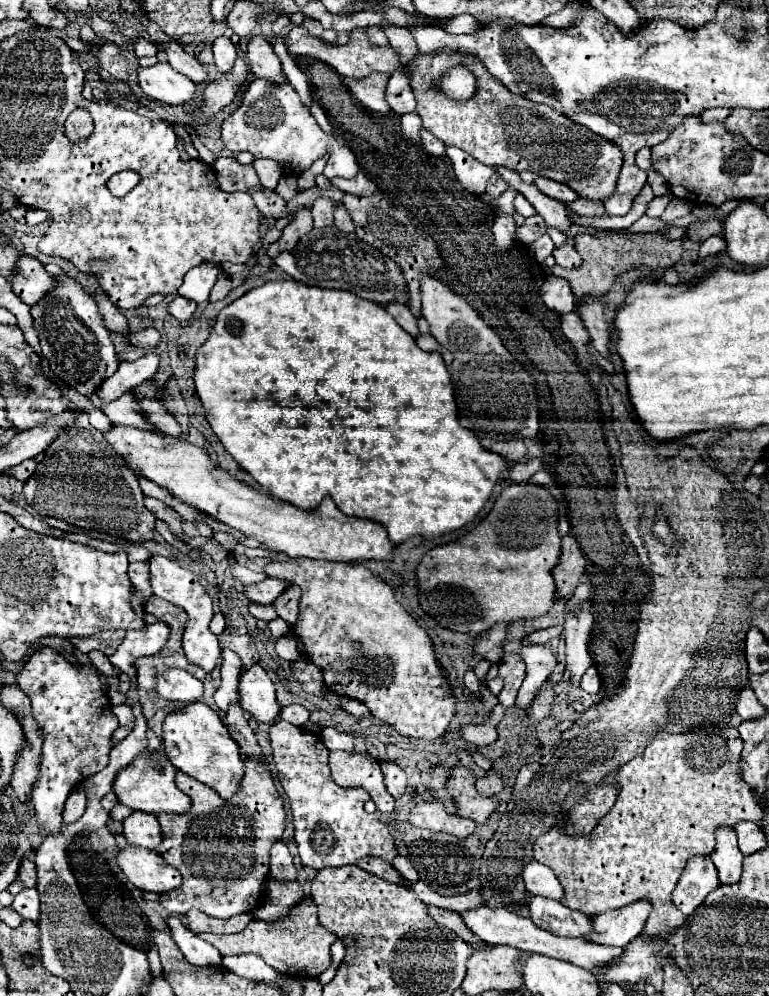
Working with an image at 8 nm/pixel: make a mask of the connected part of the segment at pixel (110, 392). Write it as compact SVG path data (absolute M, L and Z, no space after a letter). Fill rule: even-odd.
M147 354L134 362L121 362L119 370L107 382L103 382L103 386L99 388L99 394L91 396L93 404L101 408L103 402L115 400L119 394L123 394L123 390L131 390L143 380L153 378L153 374L157 372L157 366L159 366L159 356L155 354Z

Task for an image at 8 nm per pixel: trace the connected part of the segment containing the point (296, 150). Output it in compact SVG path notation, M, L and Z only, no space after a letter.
M255 78L243 96L243 102L233 110L221 126L221 140L225 148L233 152L247 150L255 158L271 158L281 164L285 174L297 174L307 170L315 160L319 160L331 144L339 144L335 136L325 134L311 112L299 102L295 90L289 82L275 86L273 82L263 82Z

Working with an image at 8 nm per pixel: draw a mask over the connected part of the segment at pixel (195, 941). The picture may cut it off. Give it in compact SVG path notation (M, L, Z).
M169 918L167 920L171 932L173 932L173 940L177 942L179 950L183 952L183 956L187 958L187 962L191 962L193 966L221 966L223 956L219 954L219 950L215 946L211 946L209 942L201 940L199 936L195 936L189 928L185 928L181 924L179 918Z

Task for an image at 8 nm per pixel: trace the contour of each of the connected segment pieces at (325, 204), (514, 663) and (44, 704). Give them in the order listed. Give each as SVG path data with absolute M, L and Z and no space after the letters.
M319 196L313 206L311 206L311 214L315 220L315 228L327 228L333 226L333 212L337 208L337 202L325 196Z
M505 652L499 662L499 676L503 678L505 686L499 692L499 704L511 706L515 704L517 692L521 688L521 682L525 678L525 662L517 652Z
M47 646L33 652L25 668L17 674L17 684L31 698L33 718L43 728L41 774L31 792L31 802L35 806L39 828L47 836L53 836L61 832L61 812L69 792L107 766L111 750L109 738L117 728L117 718L111 712L111 700L101 686L97 672L89 666L77 670Z

